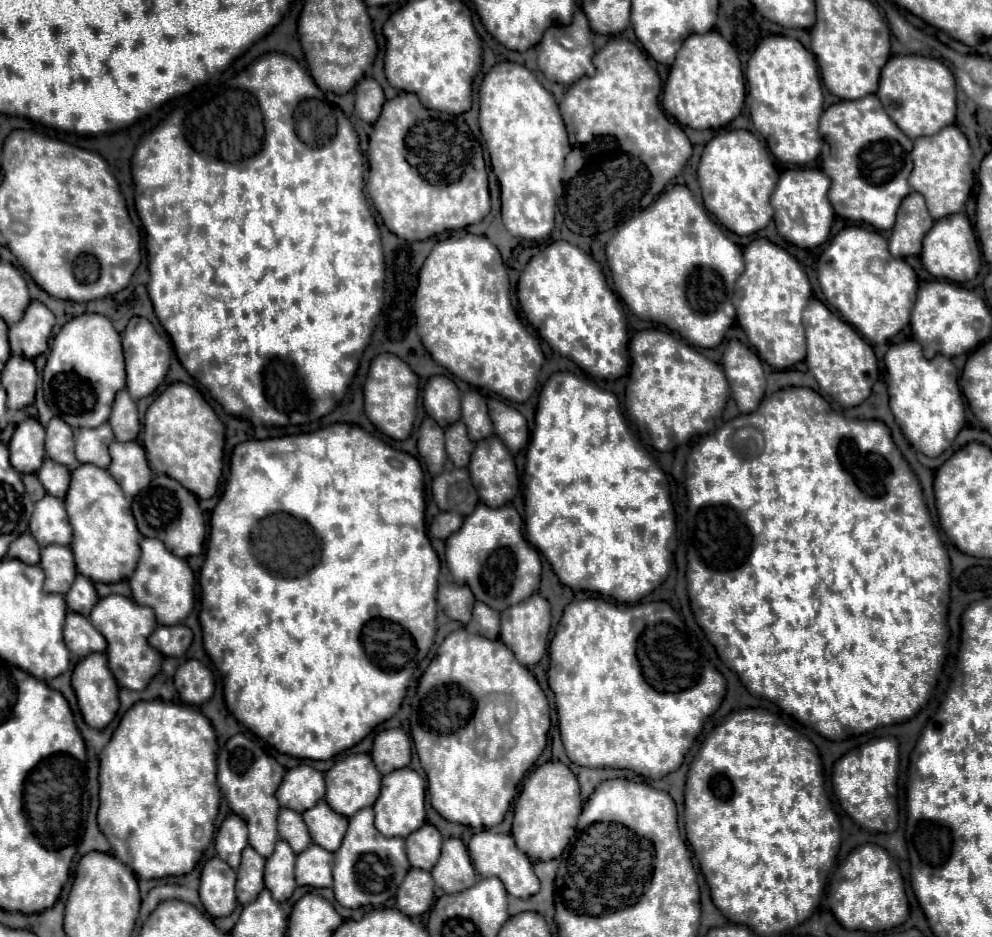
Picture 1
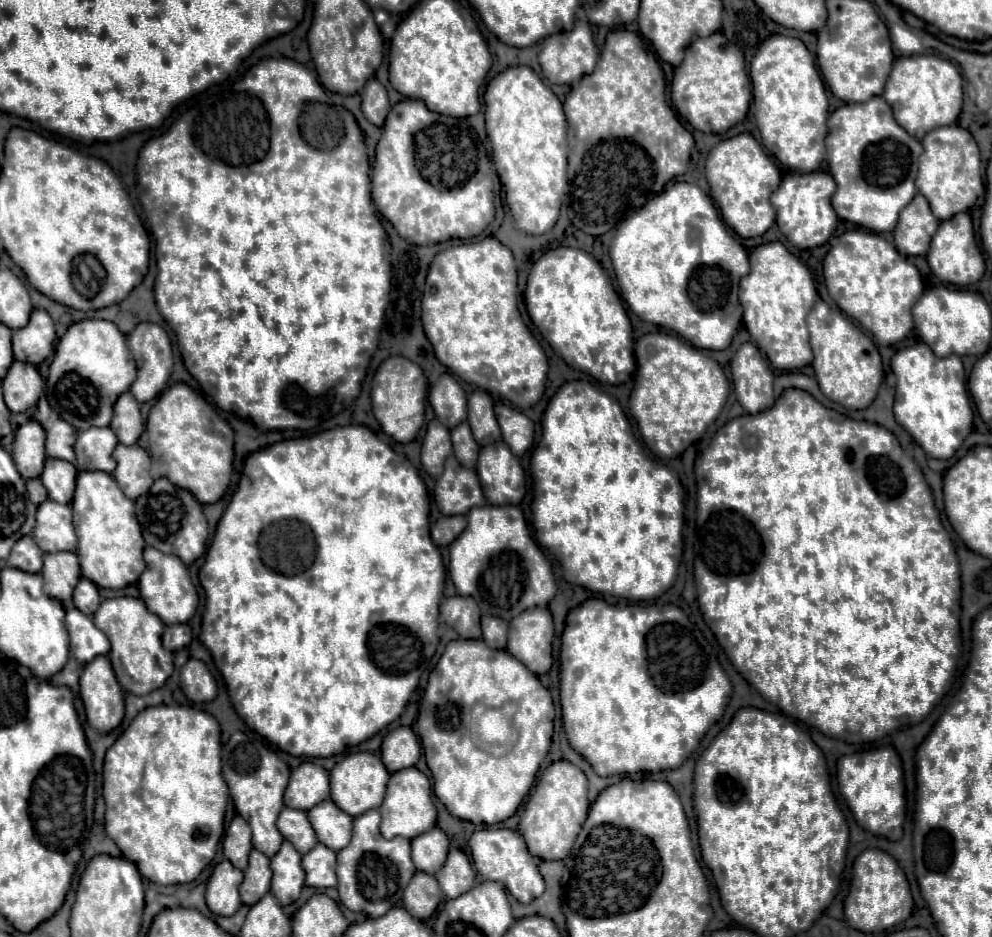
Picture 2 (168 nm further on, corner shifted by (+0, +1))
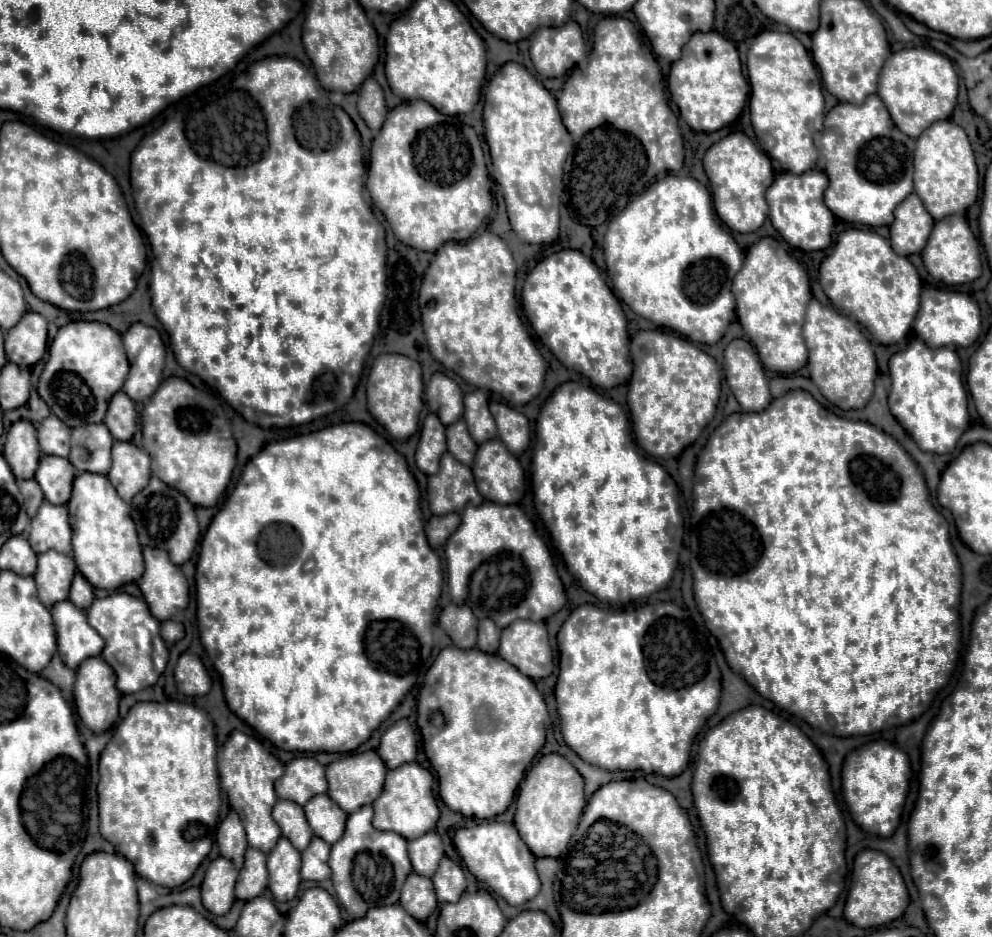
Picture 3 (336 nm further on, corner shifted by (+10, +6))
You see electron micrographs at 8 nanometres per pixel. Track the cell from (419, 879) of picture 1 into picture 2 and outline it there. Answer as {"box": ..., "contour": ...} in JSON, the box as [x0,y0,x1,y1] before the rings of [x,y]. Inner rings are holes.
{"box":[403,871,443,921],"contour":[[[417,871],[403,891],[403,905],[411,915],[415,915],[415,919],[425,921],[437,909],[441,897],[443,893],[437,879],[433,875]]]}

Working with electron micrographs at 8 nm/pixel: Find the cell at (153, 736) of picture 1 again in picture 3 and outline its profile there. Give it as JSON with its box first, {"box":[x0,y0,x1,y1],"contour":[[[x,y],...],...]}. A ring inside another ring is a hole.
{"box":[99,700,221,888],"contour":[[[177,700],[137,702],[115,728],[111,742],[103,750],[99,776],[99,830],[103,838],[133,862],[135,872],[143,880],[165,888],[185,884],[211,852],[221,806],[215,726],[209,714]]]}

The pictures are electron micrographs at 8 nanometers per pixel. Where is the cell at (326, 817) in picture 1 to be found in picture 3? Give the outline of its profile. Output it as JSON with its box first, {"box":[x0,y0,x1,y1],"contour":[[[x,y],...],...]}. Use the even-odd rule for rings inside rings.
{"box":[303,794,347,844],"contour":[[[317,794],[317,798],[311,798],[303,808],[315,836],[329,844],[335,844],[341,838],[345,832],[347,812],[343,812],[327,794]]]}

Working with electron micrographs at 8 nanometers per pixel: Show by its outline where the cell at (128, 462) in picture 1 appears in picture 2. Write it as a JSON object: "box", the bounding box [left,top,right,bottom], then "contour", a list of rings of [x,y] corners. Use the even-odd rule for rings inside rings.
{"box":[113,443,153,499],"contour":[[[119,443],[115,447],[115,461],[117,469],[113,471],[113,477],[129,499],[137,499],[139,495],[149,491],[153,483],[153,471],[151,459],[145,449],[141,449],[139,445],[129,447]]]}

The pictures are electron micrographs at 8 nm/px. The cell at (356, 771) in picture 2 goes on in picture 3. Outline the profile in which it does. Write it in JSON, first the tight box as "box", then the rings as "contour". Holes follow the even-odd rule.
{"box":[327,750,387,814],"contour":[[[367,750],[367,752],[343,756],[343,758],[331,762],[327,766],[327,782],[329,782],[329,792],[327,794],[347,814],[351,814],[351,812],[359,810],[361,806],[371,804],[381,794],[381,786],[385,782],[385,774],[387,774],[385,762],[381,762],[381,756],[375,750]]]}

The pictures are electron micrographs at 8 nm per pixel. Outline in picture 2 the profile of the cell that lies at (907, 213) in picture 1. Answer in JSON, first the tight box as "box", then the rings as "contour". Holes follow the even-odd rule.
{"box":[895,193,939,255],"contour":[[[917,193],[915,199],[899,213],[899,223],[895,227],[895,247],[901,255],[927,255],[929,241],[937,231],[939,221],[933,217],[927,199]]]}

